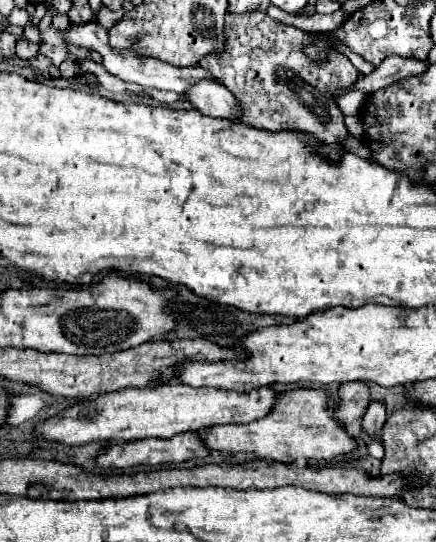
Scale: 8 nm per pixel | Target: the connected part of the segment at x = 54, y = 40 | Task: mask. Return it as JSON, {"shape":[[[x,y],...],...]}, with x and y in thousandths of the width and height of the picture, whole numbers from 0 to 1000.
{"shape":[[[92,41],[87,54],[94,66],[92,98],[115,105],[119,116],[133,124],[151,109],[151,101],[156,101],[151,79],[147,79],[147,70],[142,68],[142,61],[151,54],[122,55],[122,46],[112,41]]]}

